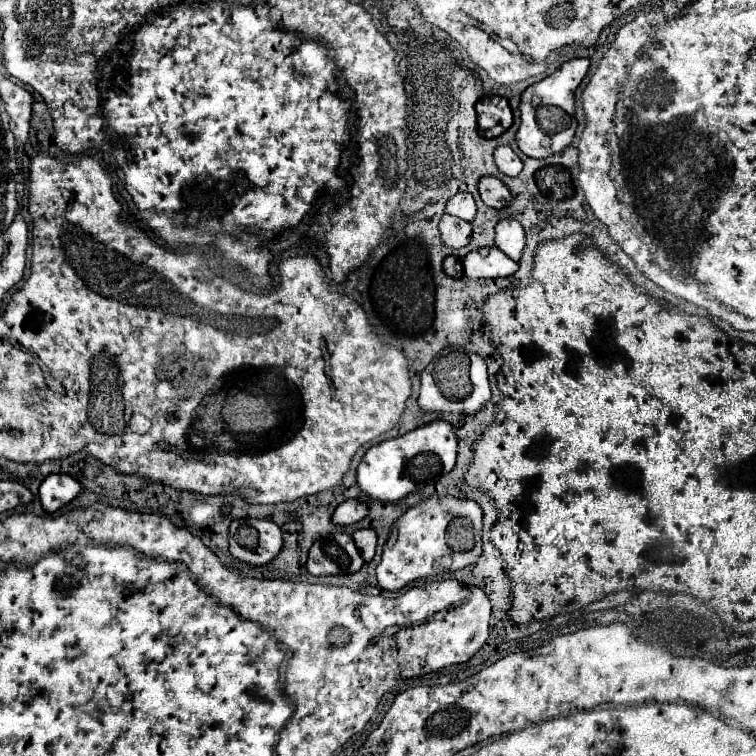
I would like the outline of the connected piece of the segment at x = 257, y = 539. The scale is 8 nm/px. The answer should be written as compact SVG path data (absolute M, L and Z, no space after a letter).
M244 518L230 526L230 554L246 564L262 566L282 550L282 532L270 520Z

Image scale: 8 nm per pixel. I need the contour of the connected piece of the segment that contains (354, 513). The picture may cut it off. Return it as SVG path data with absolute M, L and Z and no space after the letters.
M348 500L346 504L340 504L334 514L332 514L332 522L338 526L350 526L360 522L364 516L368 514L368 508L356 500Z

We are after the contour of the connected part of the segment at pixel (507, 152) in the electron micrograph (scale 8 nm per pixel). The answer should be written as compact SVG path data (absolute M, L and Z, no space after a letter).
M498 146L494 150L494 160L500 172L506 176L518 176L522 170L522 160L516 156L516 152L510 146Z

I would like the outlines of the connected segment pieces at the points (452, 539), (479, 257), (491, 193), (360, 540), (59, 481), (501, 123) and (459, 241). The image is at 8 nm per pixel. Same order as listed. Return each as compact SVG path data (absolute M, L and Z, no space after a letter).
M432 496L410 508L398 518L398 538L390 548L384 548L376 568L378 584L384 590L396 592L418 578L428 578L444 572L466 568L482 554L482 510L472 500L452 496Z
M496 246L492 248L478 248L472 250L464 260L464 274L468 278L508 278L518 270L518 264L510 260L504 252Z
M484 176L478 184L478 192L480 192L480 198L484 200L484 204L490 208L506 208L512 202L510 190L494 176L492 178Z
M366 528L366 530L358 530L354 532L354 542L364 558L364 562L370 562L374 558L374 552L376 552L376 532Z
M54 474L48 476L40 486L40 504L48 514L52 514L70 504L76 496L80 496L80 492L82 486L76 480L70 480L70 476Z
M484 96L476 102L478 130L484 138L496 138L512 126L512 110L502 96Z
M444 214L440 220L440 236L446 246L462 248L472 238L472 224L464 222L460 218L454 218L450 214Z

